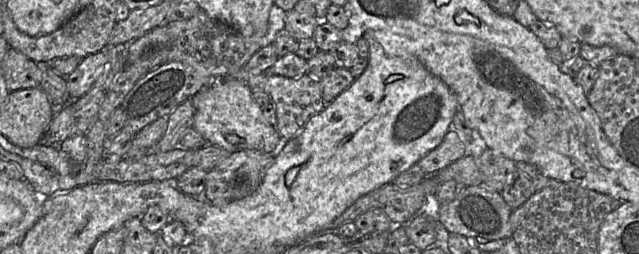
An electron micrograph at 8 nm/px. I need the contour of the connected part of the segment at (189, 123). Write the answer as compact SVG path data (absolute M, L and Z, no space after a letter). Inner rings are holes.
M191 99L179 105L170 115L167 129L156 144L154 152L168 152L179 146L184 131L193 127L195 108Z

